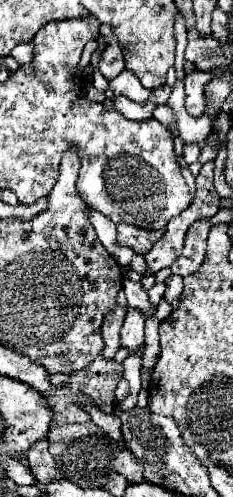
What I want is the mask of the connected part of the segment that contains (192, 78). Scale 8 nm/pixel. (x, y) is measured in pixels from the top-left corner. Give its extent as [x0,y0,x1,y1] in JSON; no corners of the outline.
[186,70,212,116]

